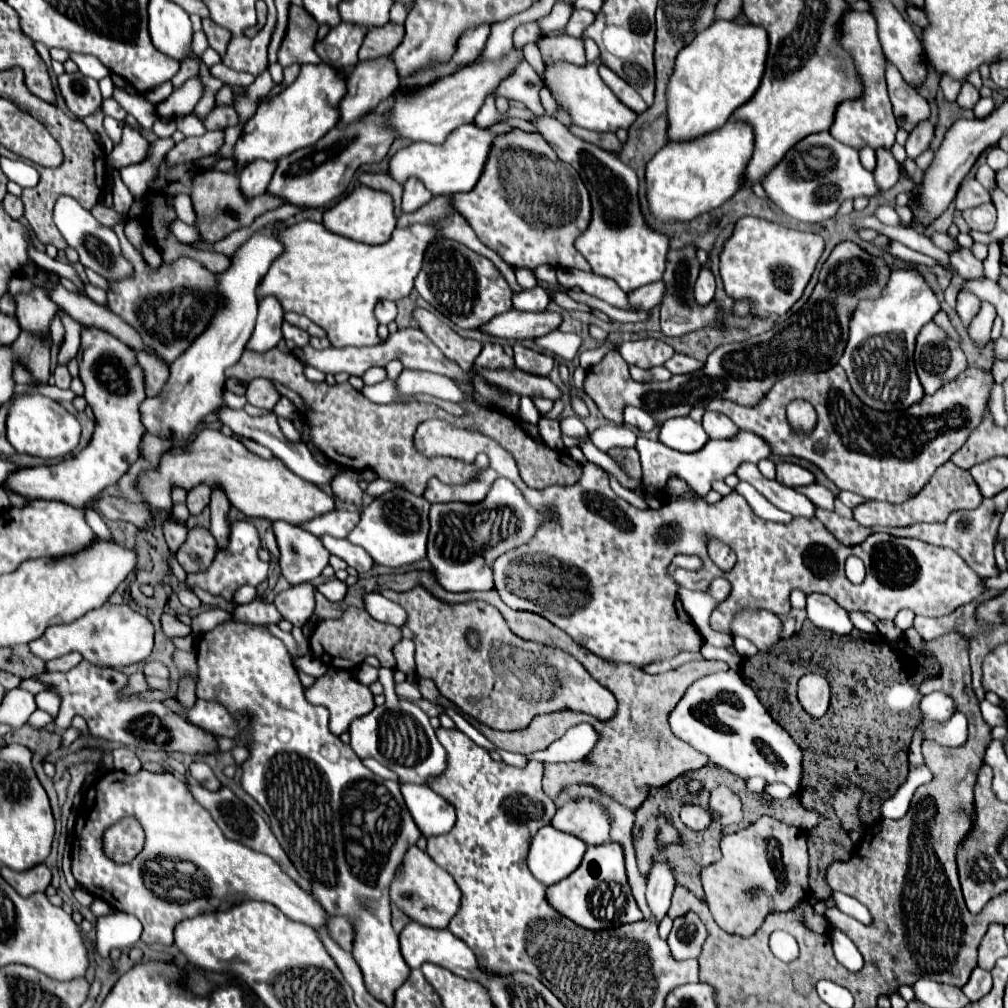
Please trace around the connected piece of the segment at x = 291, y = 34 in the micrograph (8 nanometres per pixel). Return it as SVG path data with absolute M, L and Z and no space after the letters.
M292 5L288 9L288 29L278 49L278 63L288 67L292 63L320 63L320 57L314 53L318 23L302 7Z

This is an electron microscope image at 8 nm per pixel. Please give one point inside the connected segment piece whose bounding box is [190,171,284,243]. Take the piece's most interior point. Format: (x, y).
(220, 209)

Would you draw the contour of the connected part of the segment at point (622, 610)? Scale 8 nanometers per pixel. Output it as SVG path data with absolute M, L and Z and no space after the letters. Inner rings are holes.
M428 419L418 427L416 447L428 457L450 455L468 465L474 463L478 453L486 453L490 459L490 465L486 469L480 469L476 477L472 477L464 485L444 485L438 479L430 479L422 495L428 501L442 501L442 503L482 501L492 481L496 481L498 477L506 477L516 483L516 487L528 497L528 501L532 501L532 505L542 507L554 503L558 507L558 523L544 523L528 545L512 549L492 563L494 587L498 589L502 601L508 607L540 613L556 627L566 631L582 647L586 647L588 651L592 651L594 655L602 657L608 663L628 663L644 669L652 663L672 659L684 651L699 651L703 644L702 635L690 623L688 613L682 609L676 585L684 585L692 591L706 591L714 577L726 577L732 585L730 595L722 603L718 603L718 607L712 611L710 617L710 625L722 633L730 633L732 619L736 617L736 613L744 609L766 609L772 611L774 615L788 615L790 613L788 595L792 589L800 589L806 595L814 591L826 593L834 601L838 601L838 605L842 605L844 609L868 611L882 621L894 619L900 609L910 609L916 615L924 617L942 617L952 613L956 607L974 601L984 591L984 587L980 585L980 577L952 549L928 545L920 539L892 537L888 533L872 533L864 543L848 547L842 545L838 539L834 539L834 535L818 519L794 517L786 525L764 521L752 513L748 503L736 491L732 491L728 497L722 497L714 505L704 501L674 501L662 505L660 509L638 509L628 501L616 497L616 493L608 483L608 475L594 463L582 465L582 475L574 485L552 485L538 491L530 489L522 481L516 459L512 457L512 453L500 447L500 443L496 443L484 433L456 427L442 419ZM708 539L718 539L728 547L734 547L738 559L730 571L722 571L714 565L714 561L706 551ZM676 553L700 555L704 567L700 571L676 569L674 575L668 575L666 567L672 563L672 557ZM848 555L860 557L866 565L866 579L862 581L862 585L850 583L848 577L844 575L844 561Z

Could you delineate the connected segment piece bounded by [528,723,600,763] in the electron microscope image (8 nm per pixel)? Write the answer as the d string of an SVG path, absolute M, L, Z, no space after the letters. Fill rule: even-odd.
M580 723L570 727L564 737L554 741L548 749L528 755L528 759L538 759L544 763L558 761L582 761L598 743L600 733L590 723Z

